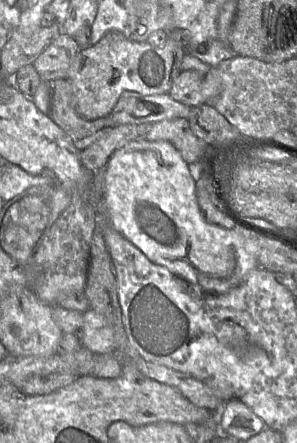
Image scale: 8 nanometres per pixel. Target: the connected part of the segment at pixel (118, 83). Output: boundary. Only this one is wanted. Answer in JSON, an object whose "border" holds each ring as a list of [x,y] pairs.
{"border":[[[112,31],[104,35],[96,44],[81,49],[69,69],[69,79],[76,96],[76,112],[86,120],[96,120],[110,115],[119,97],[125,91],[142,95],[168,94],[174,79],[181,71],[184,50],[177,41],[167,33],[167,40],[162,47],[153,47],[147,42],[135,42],[123,34]]]}

